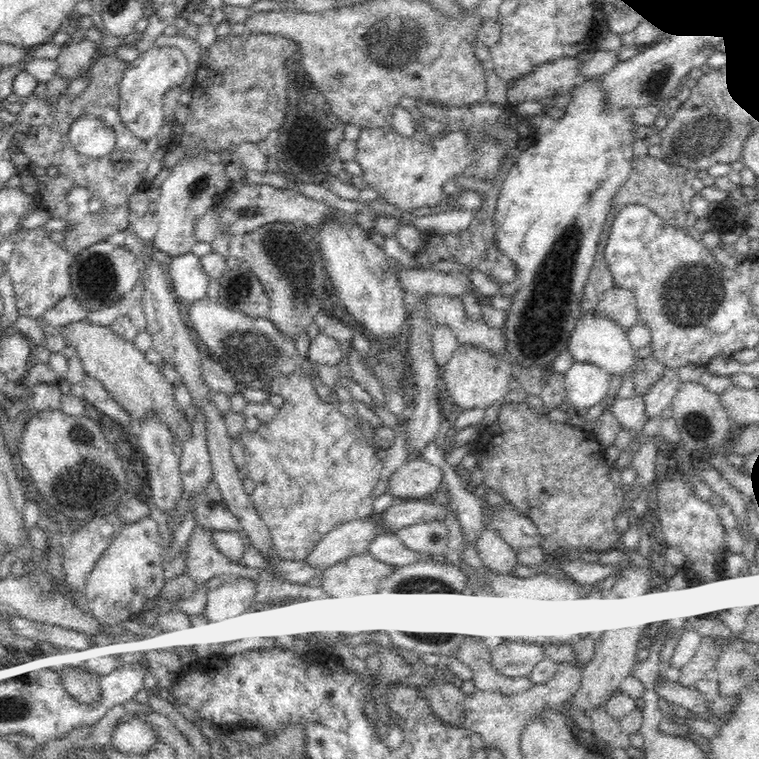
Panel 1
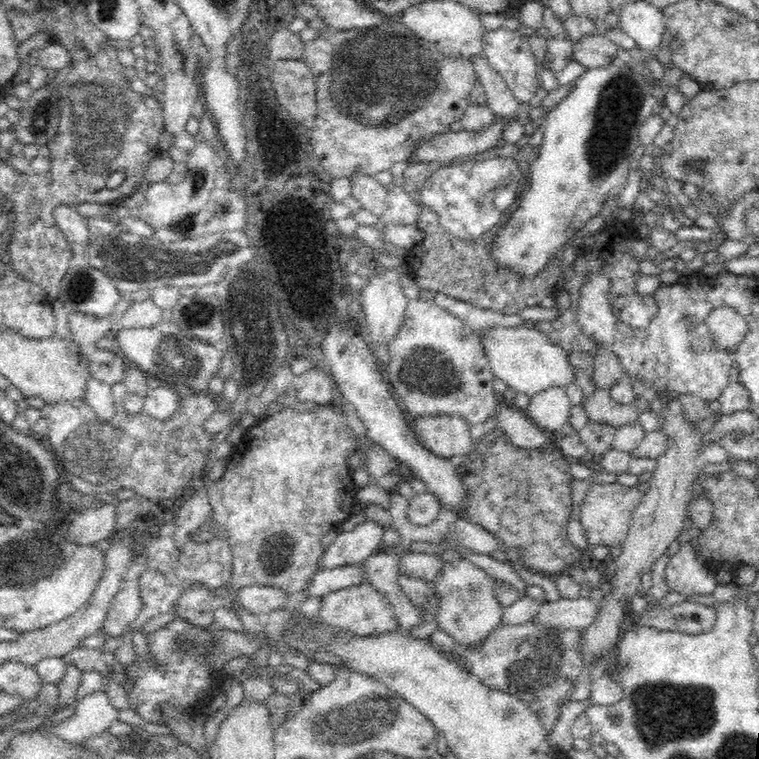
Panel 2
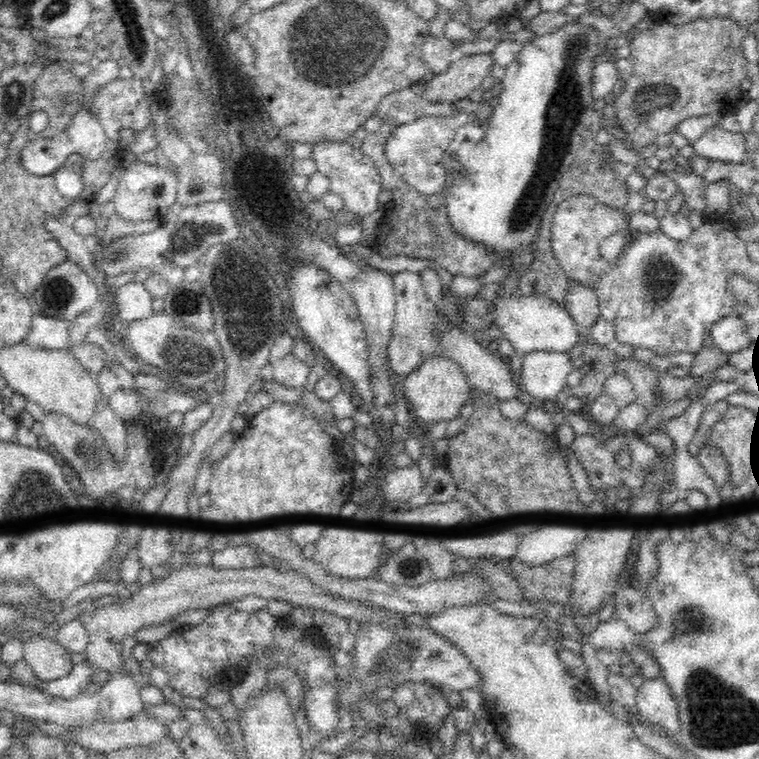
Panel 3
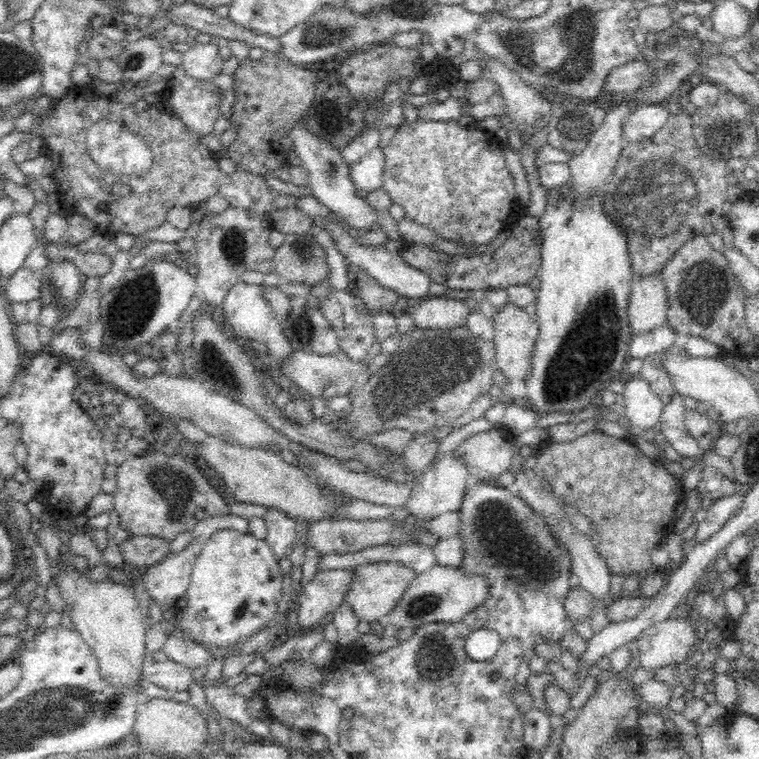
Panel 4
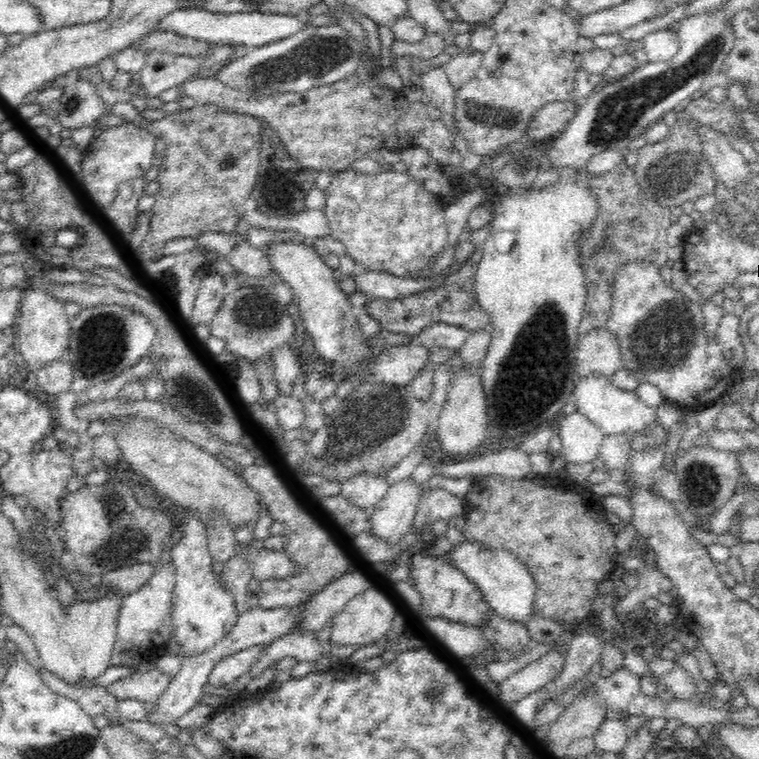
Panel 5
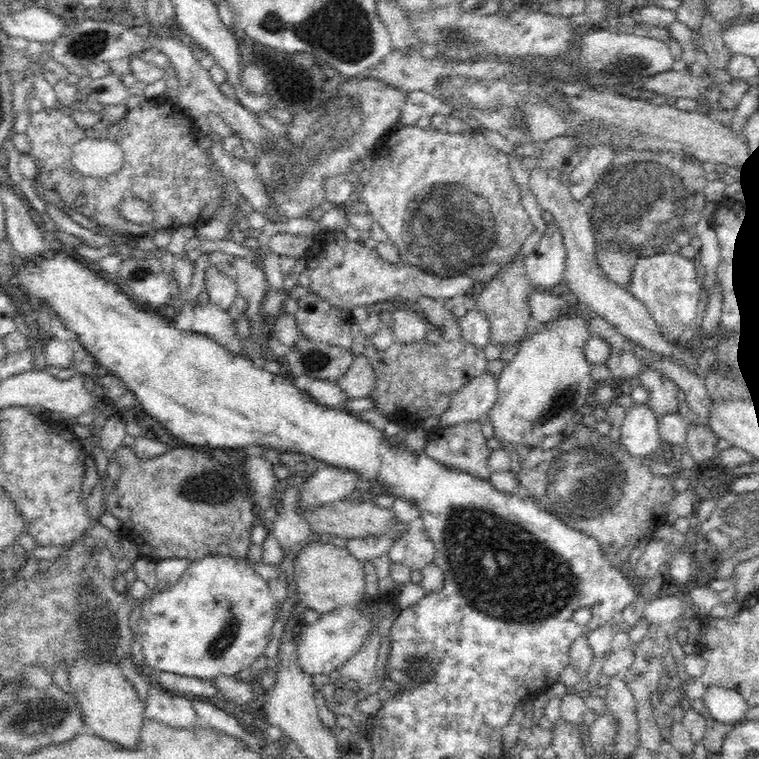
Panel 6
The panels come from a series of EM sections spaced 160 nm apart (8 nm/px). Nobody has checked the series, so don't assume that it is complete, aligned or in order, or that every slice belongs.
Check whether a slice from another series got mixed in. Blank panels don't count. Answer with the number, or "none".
none

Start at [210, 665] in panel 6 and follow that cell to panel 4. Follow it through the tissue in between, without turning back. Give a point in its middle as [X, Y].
[234, 590]

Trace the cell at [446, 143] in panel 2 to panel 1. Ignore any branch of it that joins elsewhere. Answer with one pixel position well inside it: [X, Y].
[549, 80]

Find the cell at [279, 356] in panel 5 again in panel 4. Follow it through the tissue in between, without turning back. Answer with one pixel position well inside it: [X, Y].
[338, 279]

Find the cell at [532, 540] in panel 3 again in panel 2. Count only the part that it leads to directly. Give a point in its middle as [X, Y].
[580, 614]

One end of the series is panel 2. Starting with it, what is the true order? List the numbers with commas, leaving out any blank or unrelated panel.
2, 3, 1, 5, 4, 6

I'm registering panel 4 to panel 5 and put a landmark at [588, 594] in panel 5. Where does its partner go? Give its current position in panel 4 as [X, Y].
[640, 544]

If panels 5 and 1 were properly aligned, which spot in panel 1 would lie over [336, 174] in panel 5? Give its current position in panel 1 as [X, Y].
[365, 110]

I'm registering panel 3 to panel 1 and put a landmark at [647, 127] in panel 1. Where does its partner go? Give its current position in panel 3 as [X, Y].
[592, 108]

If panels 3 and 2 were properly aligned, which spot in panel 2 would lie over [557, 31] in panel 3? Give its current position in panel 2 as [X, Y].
[602, 93]

